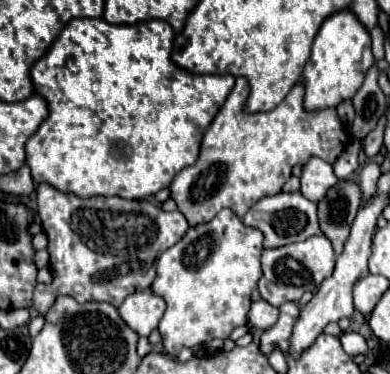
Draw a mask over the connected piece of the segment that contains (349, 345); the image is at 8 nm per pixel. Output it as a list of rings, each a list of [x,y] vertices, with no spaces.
[[[344,331],[344,333],[340,335],[340,343],[342,343],[342,347],[344,347],[344,351],[346,351],[348,355],[366,353],[366,349],[368,349],[364,337],[358,335],[358,333],[354,333],[354,331]]]

